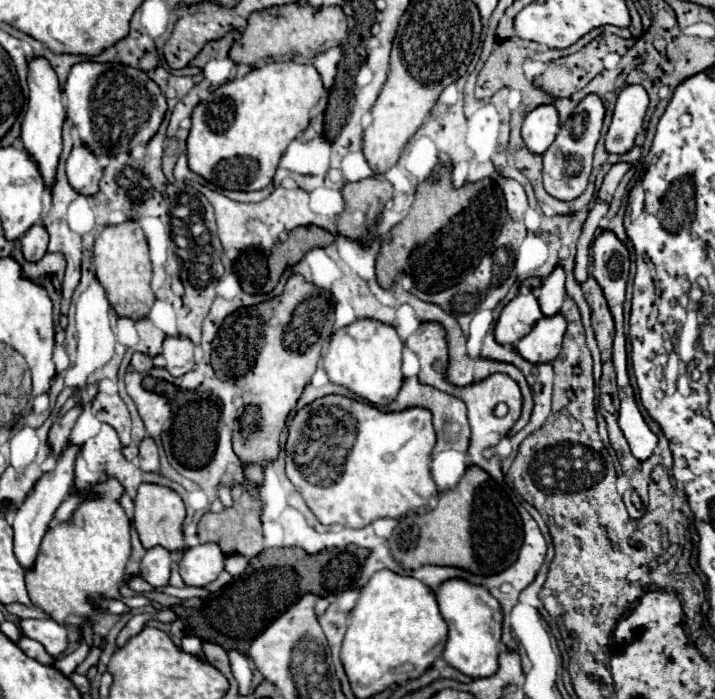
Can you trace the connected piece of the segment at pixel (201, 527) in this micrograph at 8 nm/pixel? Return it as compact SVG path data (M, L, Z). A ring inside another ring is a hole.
M244 486L232 488L232 498L234 498L232 508L226 508L220 514L206 512L202 516L202 520L198 522L198 536L200 536L200 542L216 542L226 556L228 554L242 554L246 558L252 558L264 550L262 528L260 528L260 508L262 506L258 500L254 500L246 492Z

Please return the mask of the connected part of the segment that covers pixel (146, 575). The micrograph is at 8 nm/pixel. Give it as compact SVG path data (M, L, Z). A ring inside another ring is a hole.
M156 546L156 548L150 548L142 558L140 576L152 586L166 586L170 578L170 566L172 566L170 550Z

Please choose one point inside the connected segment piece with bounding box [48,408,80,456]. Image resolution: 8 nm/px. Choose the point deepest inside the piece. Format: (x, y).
(60, 432)

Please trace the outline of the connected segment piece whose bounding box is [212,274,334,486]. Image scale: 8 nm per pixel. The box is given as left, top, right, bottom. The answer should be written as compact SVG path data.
M290 274L286 280L286 286L280 296L262 302L258 306L240 308L226 316L222 322L216 340L214 340L214 352L212 352L212 368L220 380L236 384L242 392L242 408L240 408L240 428L234 432L234 452L240 456L240 460L246 466L246 480L258 486L262 482L262 468L276 458L278 454L278 436L284 428L284 422L290 414L290 410L296 406L304 386L310 382L312 374L316 372L316 366L322 356L324 342L332 336L334 326L334 308L330 302L328 292L322 288L306 282L300 274Z

